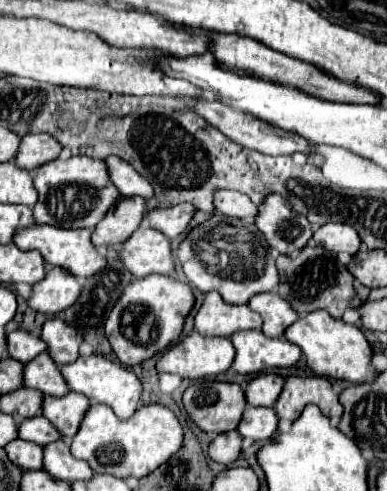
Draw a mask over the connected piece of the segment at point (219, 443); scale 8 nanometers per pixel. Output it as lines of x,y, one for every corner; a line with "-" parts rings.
237,431
219,433
209,445
209,457
217,463
231,465
241,453
241,435

